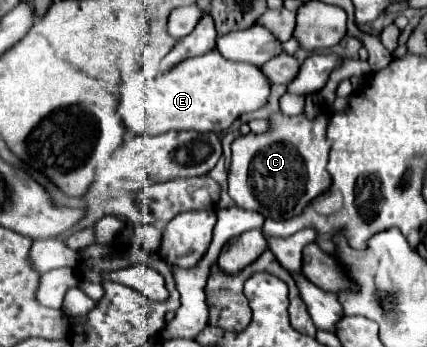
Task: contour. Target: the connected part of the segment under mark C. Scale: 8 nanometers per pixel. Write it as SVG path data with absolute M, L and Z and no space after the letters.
M322 111L314 121L308 121L304 115L296 117L284 117L282 113L274 115L270 119L272 131L264 135L242 135L232 143L232 167L228 173L230 181L230 197L236 201L238 207L258 211L264 217L272 219L288 219L294 217L310 199L318 197L326 187L330 187L330 175L326 171L328 163L328 141L326 141L326 125L330 115Z

